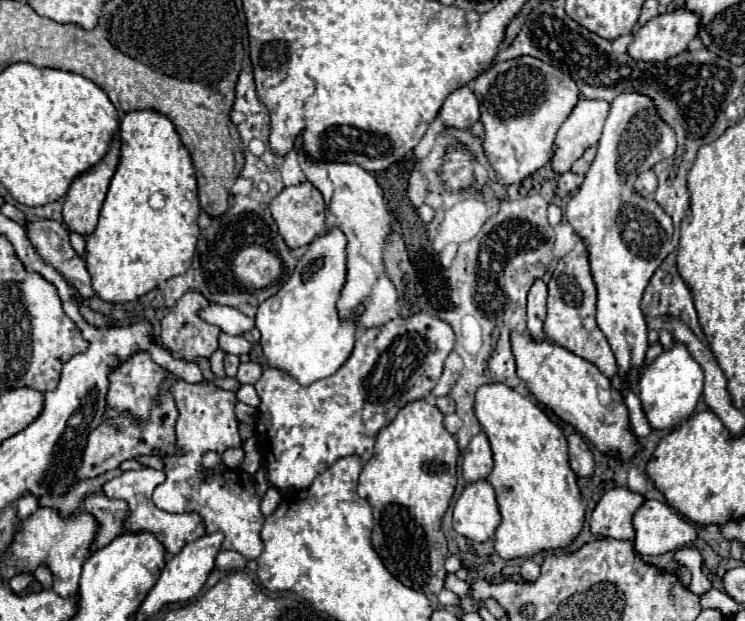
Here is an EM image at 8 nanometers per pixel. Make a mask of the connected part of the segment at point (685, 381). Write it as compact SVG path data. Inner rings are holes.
M674 343L670 351L664 351L658 359L654 359L654 363L648 365L638 381L642 409L650 427L656 431L674 429L682 423L682 419L690 417L702 395L702 379L704 375L700 365L690 357L688 349L682 343Z

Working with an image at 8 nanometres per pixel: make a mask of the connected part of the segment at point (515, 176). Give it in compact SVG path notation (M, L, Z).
M518 57L502 63L494 63L488 71L484 71L476 83L474 93L480 101L480 121L484 125L484 141L482 149L490 163L490 169L496 173L496 181L504 187L522 183L530 173L544 167L554 153L554 137L560 125L568 119L570 111L578 103L578 87L566 77L560 69L554 69L548 63L542 63L536 57Z

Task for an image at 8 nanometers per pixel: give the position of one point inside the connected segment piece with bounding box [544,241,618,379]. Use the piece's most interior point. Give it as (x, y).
(570, 322)

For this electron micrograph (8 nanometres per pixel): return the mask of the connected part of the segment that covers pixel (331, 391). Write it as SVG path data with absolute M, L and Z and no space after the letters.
M416 313L412 317L398 317L380 327L370 327L362 335L356 337L354 349L344 365L330 377L318 379L308 387L300 387L290 375L278 369L264 369L260 381L254 385L260 397L258 405L258 421L256 421L256 443L258 451L268 465L268 479L278 489L304 489L310 487L314 477L322 473L334 461L360 455L368 461L374 453L374 441L382 427L386 427L408 401L424 399L436 385L442 375L444 361L448 353L454 349L454 331L452 327L432 317L430 313Z

